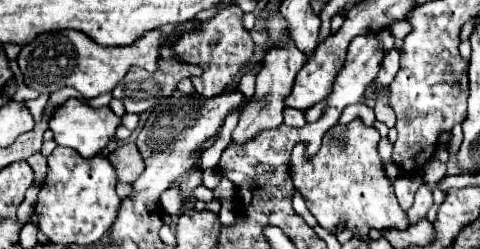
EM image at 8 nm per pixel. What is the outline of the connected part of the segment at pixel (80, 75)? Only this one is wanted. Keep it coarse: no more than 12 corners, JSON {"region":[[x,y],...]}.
{"region":[[200,28],[154,30],[132,46],[100,46],[76,30],[22,48],[26,86],[114,90],[132,66],[156,72],[160,50]]}

